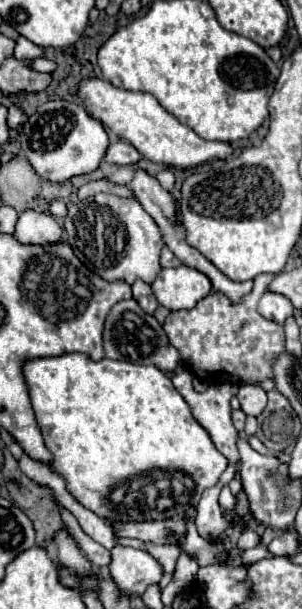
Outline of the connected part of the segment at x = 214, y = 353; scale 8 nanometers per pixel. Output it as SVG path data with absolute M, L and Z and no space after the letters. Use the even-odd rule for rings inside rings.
M261 274L255 278L255 286L249 294L245 294L239 302L231 302L225 294L211 292L205 296L195 308L191 310L177 310L171 312L163 324L163 330L169 342L179 350L183 366L193 372L205 384L223 384L223 382L237 382L237 384L261 384L267 378L273 378L273 364L275 358L285 352L285 338L283 338L283 324L271 322L257 312L257 302L267 292L273 276Z

